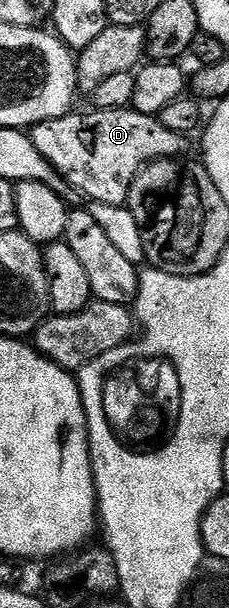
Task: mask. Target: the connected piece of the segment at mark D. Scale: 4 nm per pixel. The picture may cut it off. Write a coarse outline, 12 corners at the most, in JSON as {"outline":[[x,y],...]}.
{"outline":[[127,110],[31,127],[34,148],[93,203],[124,206],[185,135]]}

